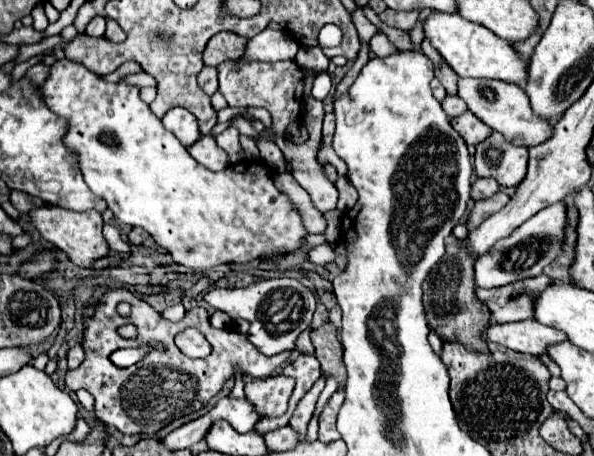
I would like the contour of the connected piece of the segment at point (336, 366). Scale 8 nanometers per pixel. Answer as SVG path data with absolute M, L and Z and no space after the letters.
M326 320L320 328L312 330L310 334L312 344L316 348L318 362L326 378L334 378L340 384L340 390L346 386L346 366L342 364L342 344L338 340L336 326Z

